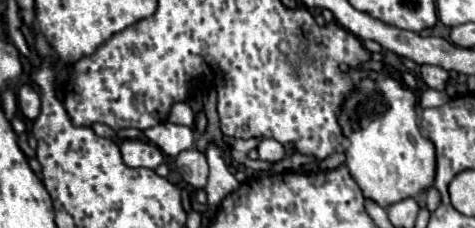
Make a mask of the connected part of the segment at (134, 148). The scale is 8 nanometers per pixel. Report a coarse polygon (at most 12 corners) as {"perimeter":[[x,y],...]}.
{"perimeter":[[145,140],[119,144],[129,168],[155,170],[163,162],[161,150]]}

